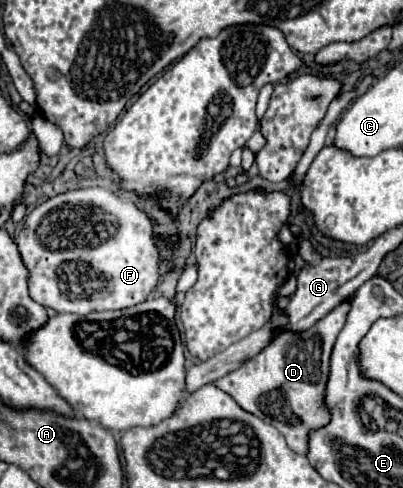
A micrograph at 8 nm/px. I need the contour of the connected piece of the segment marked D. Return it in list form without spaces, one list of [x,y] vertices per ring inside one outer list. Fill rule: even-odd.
[[[342,302],[304,334],[296,334],[290,330],[276,332],[268,348],[242,364],[238,370],[214,382],[220,390],[234,396],[234,400],[246,412],[274,426],[296,454],[306,454],[308,434],[312,430],[324,428],[330,422],[330,410],[324,402],[324,390],[330,372],[332,346],[346,322],[348,310],[350,304]]]

